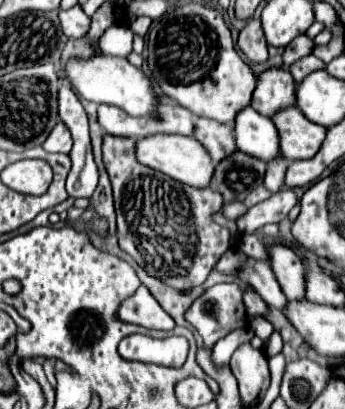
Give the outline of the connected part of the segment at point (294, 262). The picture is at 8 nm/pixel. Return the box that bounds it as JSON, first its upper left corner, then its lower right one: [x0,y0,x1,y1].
[268,244,304,298]

